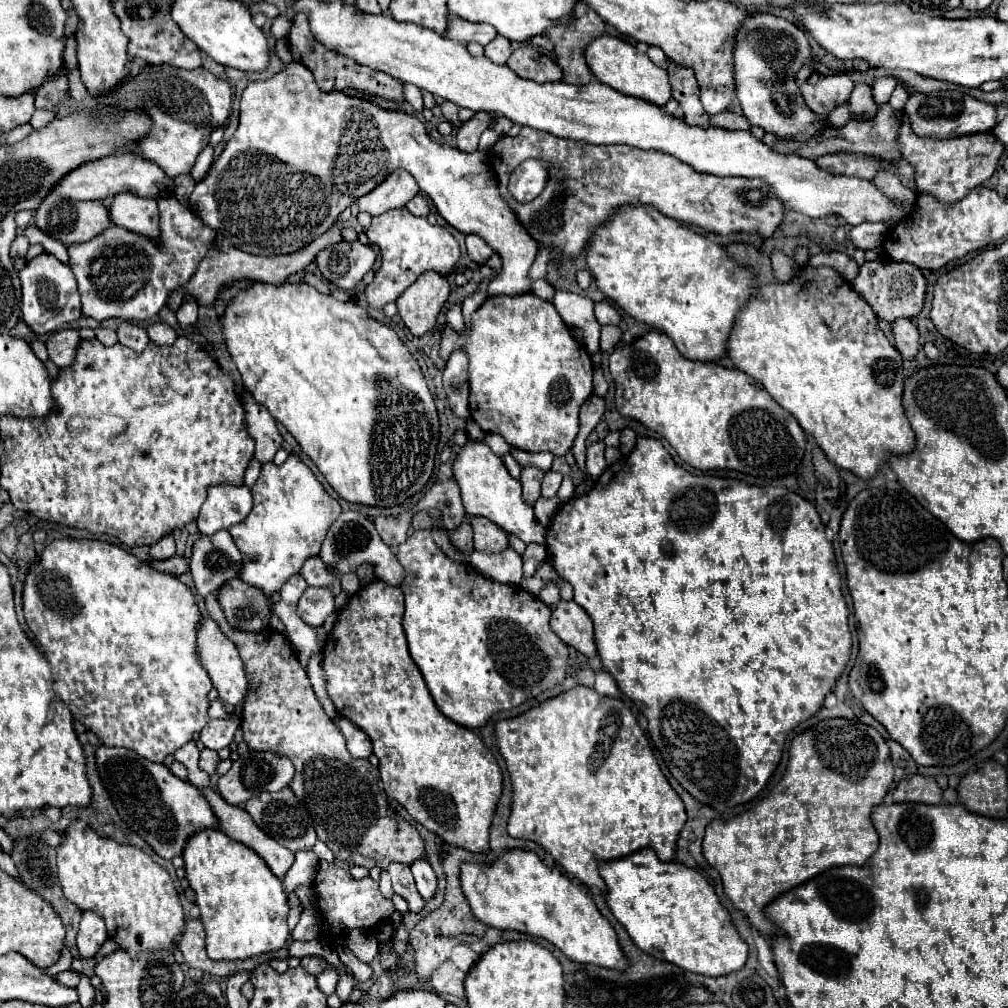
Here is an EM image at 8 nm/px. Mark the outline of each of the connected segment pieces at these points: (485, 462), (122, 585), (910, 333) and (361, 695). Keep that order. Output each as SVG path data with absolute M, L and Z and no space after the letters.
M467 440L453 462L453 480L461 490L461 500L469 516L485 516L505 532L519 536L525 544L545 544L545 528L535 522L533 508L521 498L521 482L511 478L503 460L491 452L491 448L479 440Z
M53 540L45 546L41 556L29 564L29 572L23 582L23 614L27 620L27 626L31 628L33 636L41 644L45 658L51 666L51 676L55 682L55 692L63 700L63 704L71 710L73 718L85 724L87 730L91 730L105 746L123 746L129 750L135 750L139 756L151 760L151 762L163 762L167 754L173 754L177 748L187 744L193 738L193 732L199 732L207 722L207 692L213 688L207 672L203 672L197 656L195 656L195 628L201 620L199 608L195 604L195 596L191 590L181 584L175 576L163 574L155 568L151 568L147 562L141 562L127 550L101 542L101 540Z
M907 318L895 320L891 324L891 328L893 328L895 346L901 352L901 356L913 358L919 350L919 332L917 332L917 326L913 324L913 320L907 320Z
M373 580L355 592L343 610L337 610L337 622L323 648L323 672L327 694L339 716L349 718L373 742L373 754L379 758L379 774L389 798L395 798L419 824L435 832L443 842L485 852L489 848L489 826L495 806L501 798L503 776L481 738L451 720L435 706L425 680L413 662L401 626L403 592L383 580Z

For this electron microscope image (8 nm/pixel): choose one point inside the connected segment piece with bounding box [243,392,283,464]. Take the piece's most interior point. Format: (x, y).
(268, 440)

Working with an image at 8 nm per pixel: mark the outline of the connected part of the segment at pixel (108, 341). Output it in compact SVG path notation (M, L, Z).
M95 328L95 338L97 338L101 344L105 344L105 346L111 346L111 344L117 342L115 332L109 330L109 328Z

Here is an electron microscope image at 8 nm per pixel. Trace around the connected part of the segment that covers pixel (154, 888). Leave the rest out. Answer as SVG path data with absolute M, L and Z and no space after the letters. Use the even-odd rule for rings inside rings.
M75 818L57 846L57 868L65 898L81 910L97 912L105 920L109 936L131 956L141 950L173 948L183 932L183 908L171 876L141 848L99 836L89 824Z

